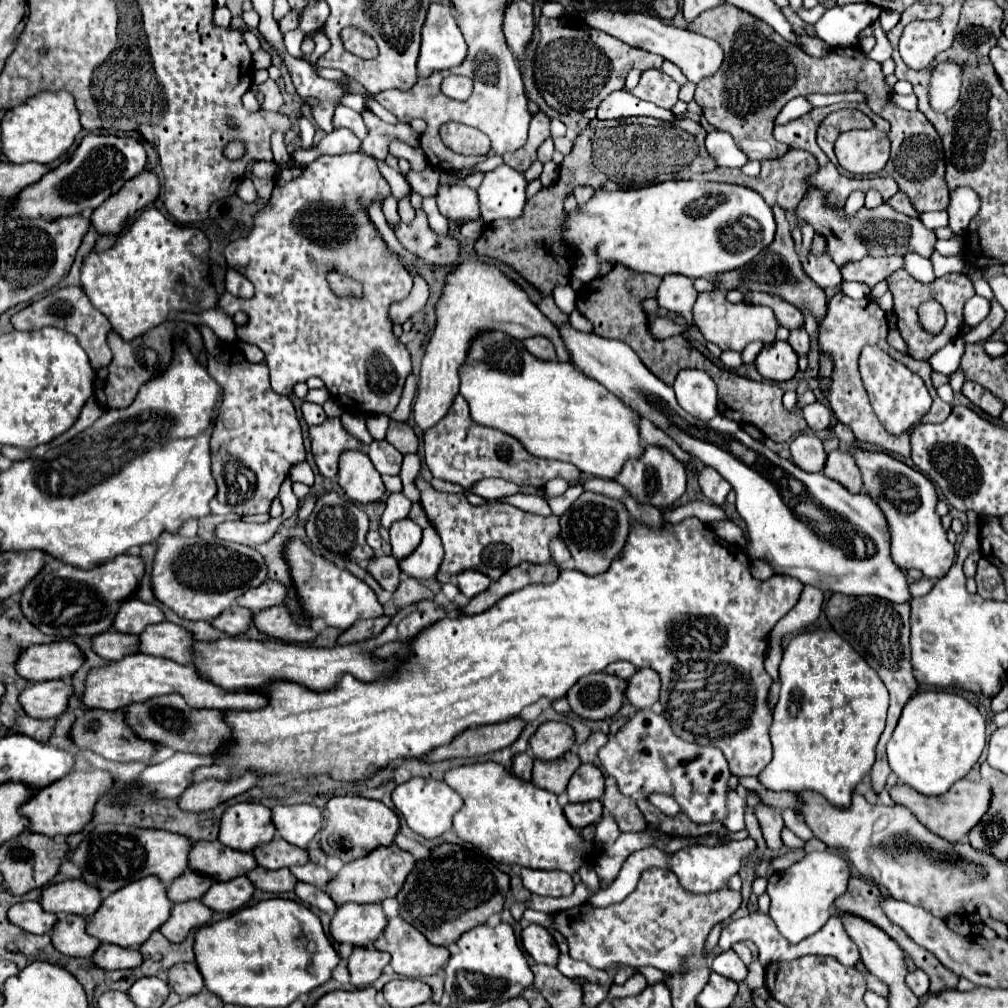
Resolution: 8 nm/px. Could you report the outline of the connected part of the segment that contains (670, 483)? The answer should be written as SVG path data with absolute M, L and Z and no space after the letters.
M647 446L645 454L639 460L629 460L623 470L615 476L615 482L619 482L631 496L641 504L651 504L659 510L669 508L675 500L679 500L685 492L685 468L679 460L675 460L665 448Z

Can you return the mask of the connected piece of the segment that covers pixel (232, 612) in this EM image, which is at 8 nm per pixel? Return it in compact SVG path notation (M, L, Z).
M233 604L231 608L227 608L227 612L223 612L221 616L217 616L213 620L213 626L219 628L221 632L225 632L227 636L239 636L251 628L253 614L255 614L253 610L243 608L239 604Z

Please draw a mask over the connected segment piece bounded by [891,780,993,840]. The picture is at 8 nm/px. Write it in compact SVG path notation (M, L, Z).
M959 780L951 792L943 794L943 796L923 796L919 792L915 792L911 786L893 786L891 788L891 798L893 802L907 806L917 820L927 826L931 832L947 838L947 840L963 840L973 828L975 824L981 822L981 818L987 814L989 806L991 806L991 798L993 798L993 790L987 782L969 782L969 780Z

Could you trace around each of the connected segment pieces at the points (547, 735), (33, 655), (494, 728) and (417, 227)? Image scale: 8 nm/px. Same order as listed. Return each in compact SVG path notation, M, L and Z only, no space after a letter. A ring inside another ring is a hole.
M543 722L531 736L529 746L537 760L557 760L575 744L575 730L565 722Z
M69 640L51 642L45 646L33 646L19 656L19 674L31 682L45 682L55 678L71 678L85 658L77 644Z
M513 718L507 722L497 724L483 724L463 730L459 736L451 740L451 744L437 746L423 758L429 762L439 762L447 758L459 758L459 756L483 756L495 750L501 750L517 740L517 736L523 730L523 720Z
M421 206L417 210L415 220L411 224L401 222L395 228L395 234L401 240L403 248L415 252L423 264L449 266L449 268L457 264L457 252L459 252L457 240L453 240L451 236L433 234Z

